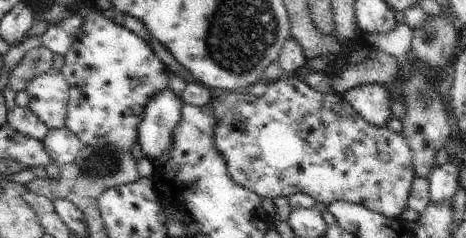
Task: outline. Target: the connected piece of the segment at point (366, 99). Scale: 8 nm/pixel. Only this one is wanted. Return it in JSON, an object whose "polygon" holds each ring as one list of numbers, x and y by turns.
{"polygon":[[382,83,360,84,343,95,359,116,373,126,388,128,387,122,395,117,391,112,393,99]]}

